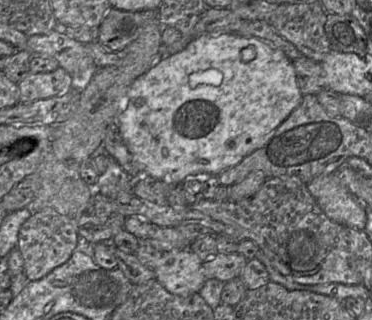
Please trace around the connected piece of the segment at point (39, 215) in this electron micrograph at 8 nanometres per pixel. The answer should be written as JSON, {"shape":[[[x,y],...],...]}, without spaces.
{"shape":[[[45,208],[32,214],[21,226],[17,248],[24,259],[24,273],[29,281],[42,279],[70,259],[79,242],[78,220]]]}

